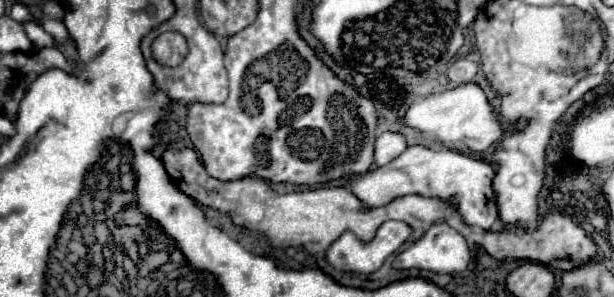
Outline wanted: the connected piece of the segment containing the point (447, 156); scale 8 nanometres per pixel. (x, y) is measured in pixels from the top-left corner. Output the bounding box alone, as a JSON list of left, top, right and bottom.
[350,146,498,230]

